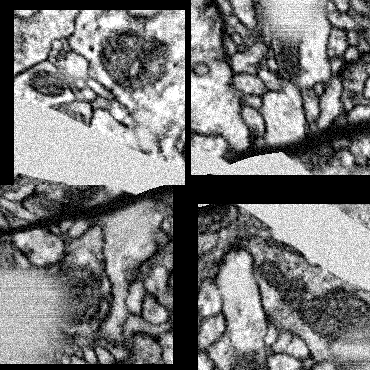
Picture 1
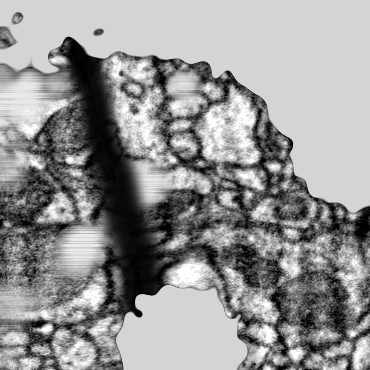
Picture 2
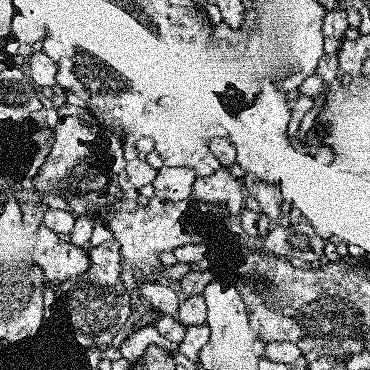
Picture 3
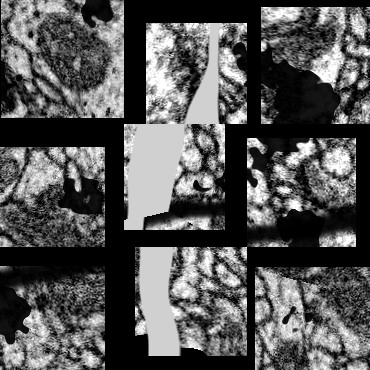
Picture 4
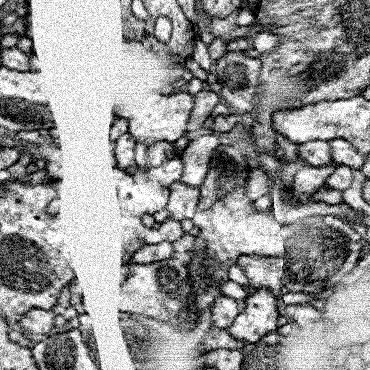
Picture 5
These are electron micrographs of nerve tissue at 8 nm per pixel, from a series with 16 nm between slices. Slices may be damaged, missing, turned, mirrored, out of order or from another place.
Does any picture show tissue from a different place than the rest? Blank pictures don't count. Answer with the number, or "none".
none

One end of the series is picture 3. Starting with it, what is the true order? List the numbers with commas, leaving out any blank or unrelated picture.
3, 2, 5, 1, 4

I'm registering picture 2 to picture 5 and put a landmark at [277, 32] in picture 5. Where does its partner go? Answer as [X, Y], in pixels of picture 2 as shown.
[303, 239]

